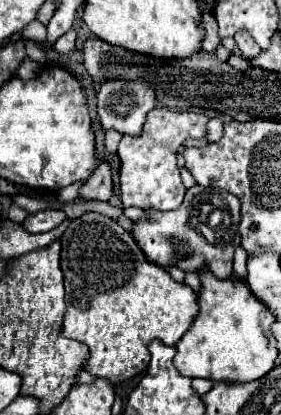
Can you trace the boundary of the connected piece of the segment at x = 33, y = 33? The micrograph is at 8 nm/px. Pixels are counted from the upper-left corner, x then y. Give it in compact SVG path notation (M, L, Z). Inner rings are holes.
M33 20L29 26L25 26L25 30L23 30L23 38L25 38L25 40L45 42L45 26L43 26L39 20Z

